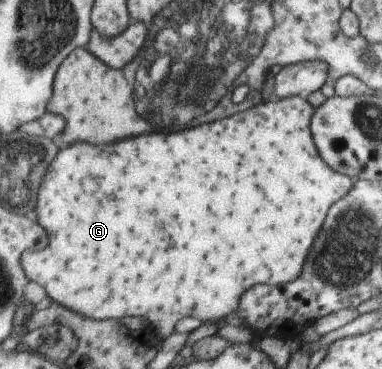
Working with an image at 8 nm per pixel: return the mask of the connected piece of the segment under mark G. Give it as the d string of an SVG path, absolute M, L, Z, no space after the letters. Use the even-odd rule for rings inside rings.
M300 96L285 99L273 97L247 112L179 134L147 134L143 138L129 138L109 146L91 146L79 142L61 150L53 162L53 168L47 172L43 188L40 188L37 210L39 221L51 234L51 246L43 252L30 250L25 254L22 263L27 276L31 281L45 286L57 303L95 320L123 320L129 316L155 318L152 327L165 339L171 338L175 330L179 330L179 322L183 322L183 318L192 316L203 323L218 322L233 312L237 313L241 308L241 298L247 290L257 285L286 285L297 280L328 210L351 190L349 177L329 168L319 156L310 129L312 116L311 104L301 100Z

